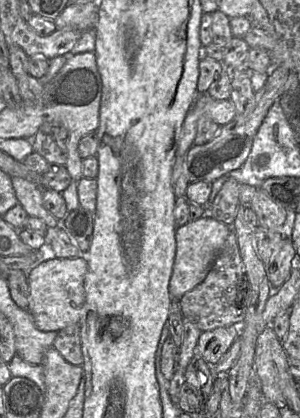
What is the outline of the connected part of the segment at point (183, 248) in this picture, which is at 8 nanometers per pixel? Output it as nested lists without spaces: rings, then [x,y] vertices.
[[[205,215],[177,227],[176,256],[169,283],[173,300],[181,299],[205,279],[231,230],[232,226]]]

